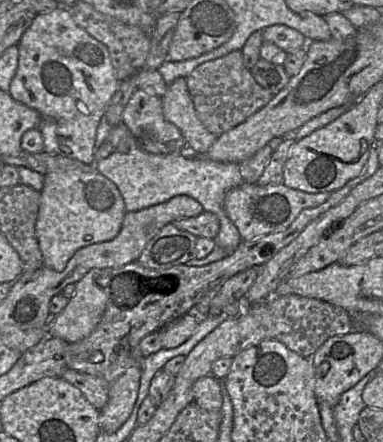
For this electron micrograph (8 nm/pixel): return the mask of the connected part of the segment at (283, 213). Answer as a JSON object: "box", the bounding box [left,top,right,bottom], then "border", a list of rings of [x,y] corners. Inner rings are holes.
{"box":[224,182,331,241],"border":[[[243,182],[231,189],[224,198],[224,209],[238,229],[244,241],[276,233],[288,228],[304,209],[315,208],[324,203],[331,192],[307,193],[282,184],[260,186]]]}

